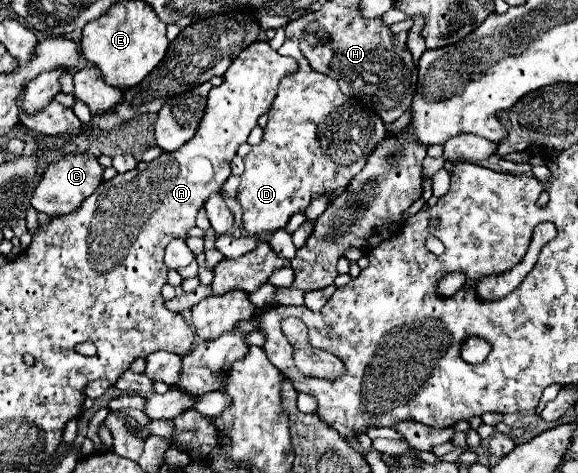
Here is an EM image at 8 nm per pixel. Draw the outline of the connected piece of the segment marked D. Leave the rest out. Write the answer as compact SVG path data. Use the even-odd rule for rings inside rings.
M286 39L278 51L296 57L300 69L282 79L278 97L268 111L264 137L244 157L246 169L240 177L240 203L244 211L242 223L250 235L274 233L294 213L306 211L312 199L338 195L362 171L370 151L386 139L386 125L380 115L372 113L358 99L354 101L344 95L336 79L314 71L306 63L298 39Z

